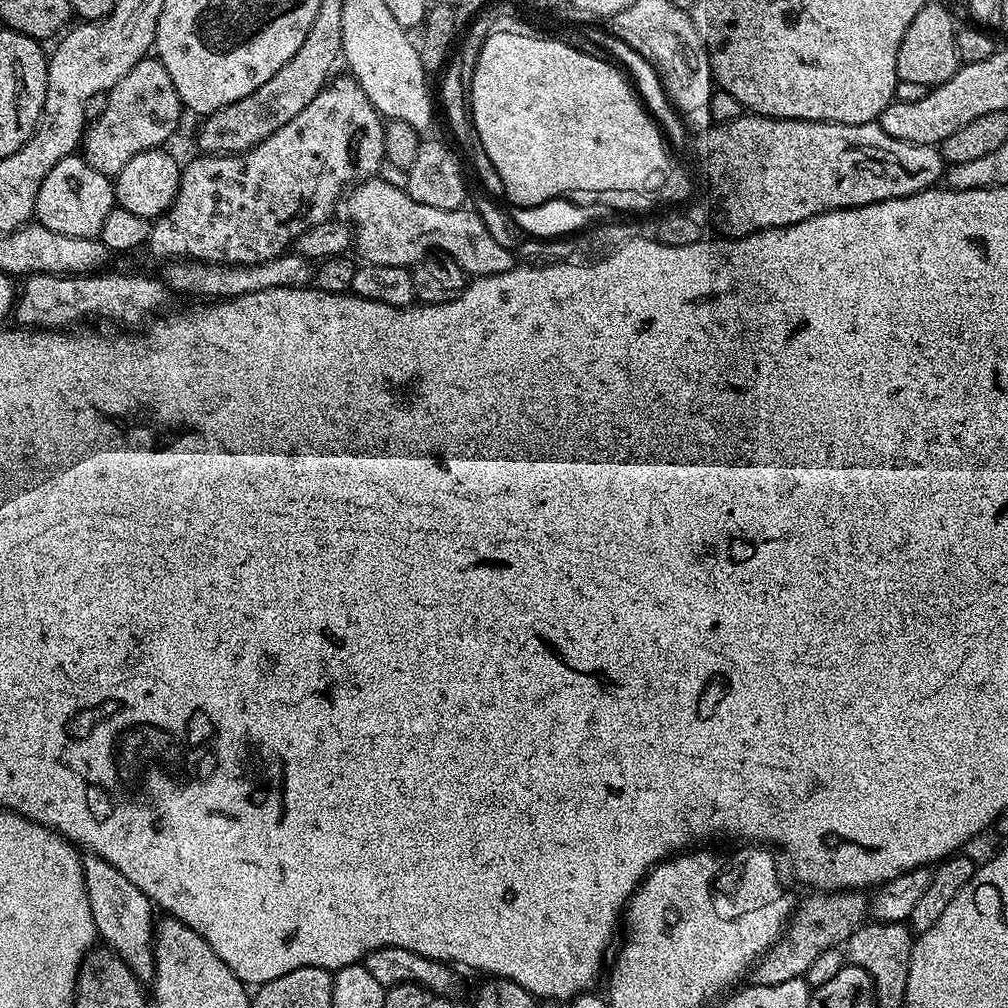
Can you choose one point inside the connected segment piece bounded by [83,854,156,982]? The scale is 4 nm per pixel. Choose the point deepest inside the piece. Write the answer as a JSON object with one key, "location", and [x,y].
{"location":[122,915]}

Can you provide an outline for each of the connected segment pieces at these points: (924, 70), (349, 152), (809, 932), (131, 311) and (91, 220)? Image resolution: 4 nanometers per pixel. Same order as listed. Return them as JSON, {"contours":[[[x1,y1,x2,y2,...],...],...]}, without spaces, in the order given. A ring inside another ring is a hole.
{"contours":[[[930,2,922,6,922,10,918,10,914,22,910,22,898,46,897,81,918,82,927,88,945,84,958,71,962,63,956,41,957,31,958,23,956,24,955,18,948,13,946,5]],[[351,74,343,75,340,77,337,75,331,82,325,84,324,89,312,99,310,106,306,106,306,110,301,110,295,118,290,118,290,122,286,122,286,126,278,126,278,130,274,130,274,134,270,134,270,138,266,138,258,146,245,152,231,152,228,156,196,154,189,164,185,163,180,169,180,185,174,202,163,216,157,216,152,220,152,233,148,235,147,251,152,251,156,256,164,256,163,258,203,260,209,264,257,264,266,262,275,256,285,255,295,245,297,238,302,233,322,222,333,219,335,212,332,211,335,208,337,211,338,205,348,189,359,181,373,179,385,162,385,121,370,102,370,98,366,98,360,83]],[[860,890,821,891,812,894,805,904,803,901,795,909,776,945,760,957,759,967,754,972,755,979,761,984,777,984,807,977,810,966,822,958,824,951,847,945,850,934,854,934,854,930,858,930,869,919,868,902,869,897]],[[101,270,98,272,93,272,87,276,55,276,54,274,46,274,45,272,37,272,25,279,23,281,22,287,19,289,17,298,16,298,16,307,14,309,14,320,17,325,20,326,27,326,33,330,68,330,71,329,73,326,80,326,80,325,72,325,72,324,80,324,83,322,83,320,113,320,116,324,140,324,143,322,144,319,147,318,148,315,151,314,151,312,156,312,159,310,160,307,164,304,164,292,166,293,166,285,163,281,163,279,156,278,156,280,151,280,148,276,127,276,124,272,108,272,109,270]],[[73,154,62,158,62,162,58,162,58,166,46,174,46,182,42,182,42,190,38,190,34,216,37,223,60,234,95,239,100,235,102,222,106,222,106,214,110,214,115,204,116,189,113,181,98,174,94,166,85,162,83,155]]]}

